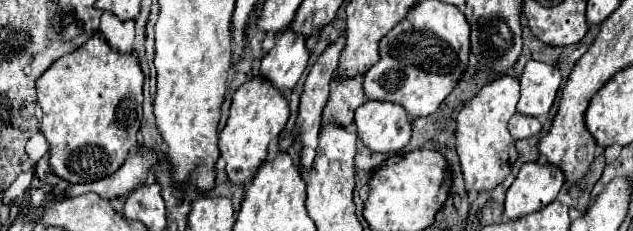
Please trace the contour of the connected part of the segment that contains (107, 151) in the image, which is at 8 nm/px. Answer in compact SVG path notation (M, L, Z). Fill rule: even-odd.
M90 37L82 47L58 59L36 83L42 107L42 133L50 143L50 171L68 183L92 183L116 173L136 145L142 119L142 71L134 55L118 55L100 37Z

